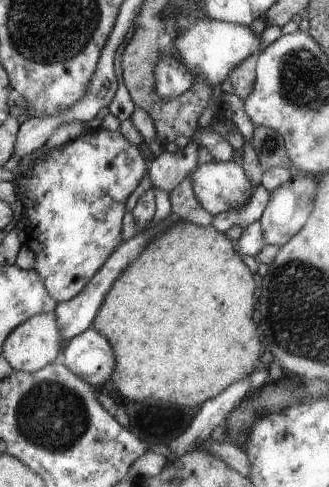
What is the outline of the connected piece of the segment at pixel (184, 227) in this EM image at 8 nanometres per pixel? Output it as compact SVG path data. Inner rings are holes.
M178 219L152 236L144 246L144 252L120 272L120 278L104 296L92 326L111 347L114 370L110 379L122 397L135 402L153 397L177 406L196 407L219 395L232 382L252 374L254 360L262 354L252 310L252 272L236 256L232 242L211 226L197 226ZM192 284L198 290L194 300Z

